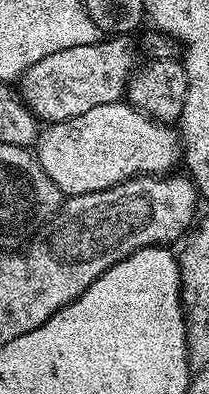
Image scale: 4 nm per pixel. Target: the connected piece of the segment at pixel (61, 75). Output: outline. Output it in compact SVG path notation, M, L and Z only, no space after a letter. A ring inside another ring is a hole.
M112 35L102 39L97 45L86 47L66 47L66 51L54 51L54 55L46 55L46 59L38 59L34 67L30 67L18 78L20 99L30 112L41 122L65 121L74 119L74 115L83 115L94 107L102 107L102 103L114 103L125 96L128 81L137 68L138 49L133 38L128 35Z

